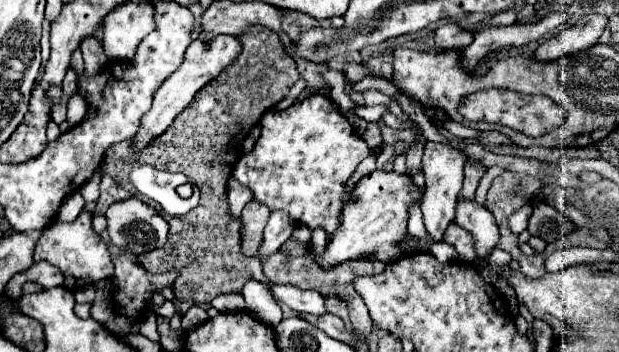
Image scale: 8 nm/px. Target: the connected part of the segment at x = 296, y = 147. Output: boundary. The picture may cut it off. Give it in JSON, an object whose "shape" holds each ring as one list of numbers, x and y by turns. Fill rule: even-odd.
{"shape":[[315,93,283,111,271,109,263,115,261,137,257,139,253,151,241,155,233,177,251,189,253,201,267,205,271,211,287,211,291,219,297,219,299,225,307,225,311,231,323,227,327,235,333,235,341,223,343,207,353,199,355,193,355,187,349,187,349,179,369,153,371,149,363,137,355,133,351,123,339,113,337,105,329,97]]}

